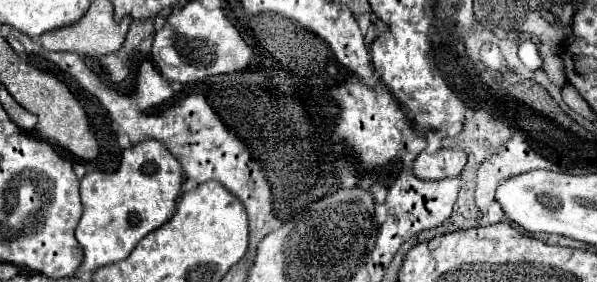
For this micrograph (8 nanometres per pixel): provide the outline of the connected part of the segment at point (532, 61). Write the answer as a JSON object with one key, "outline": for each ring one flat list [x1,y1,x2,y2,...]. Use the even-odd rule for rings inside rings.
{"outline":[[522,41,518,47,518,57,528,69,540,69,542,67,542,57,532,41]]}

